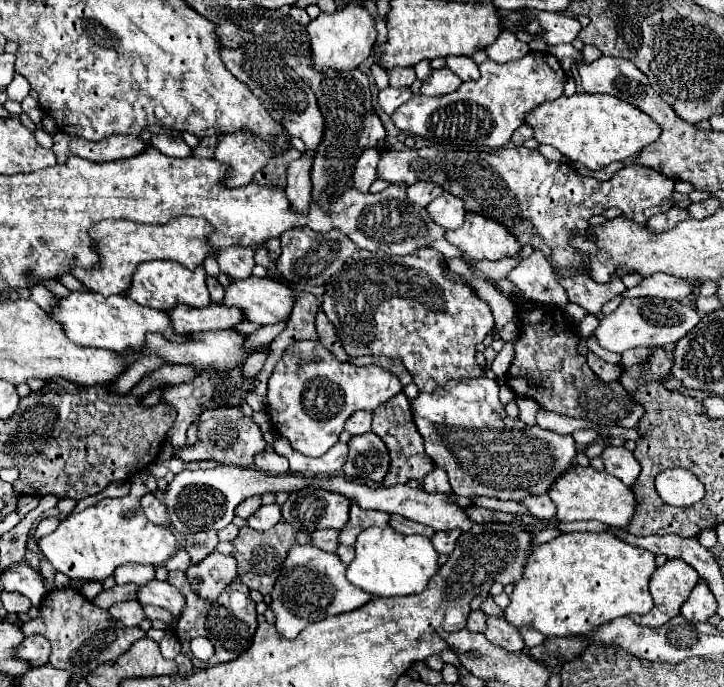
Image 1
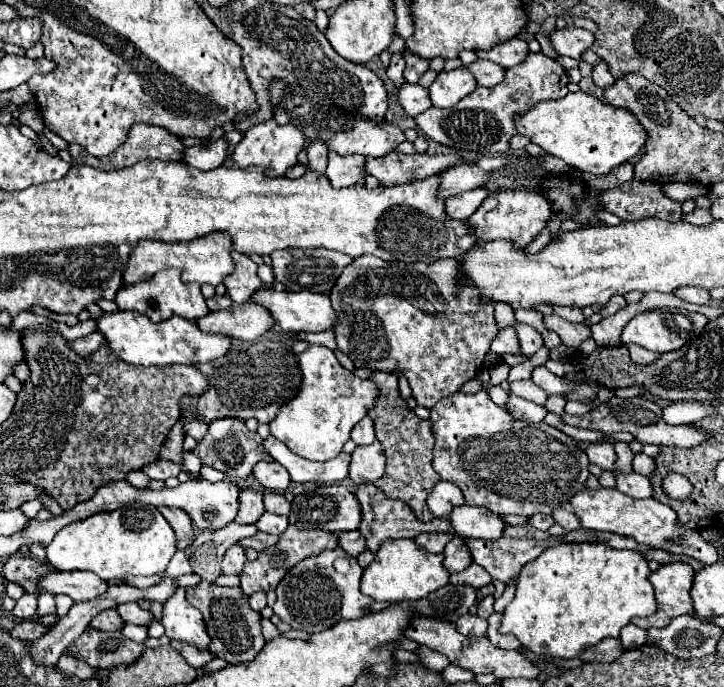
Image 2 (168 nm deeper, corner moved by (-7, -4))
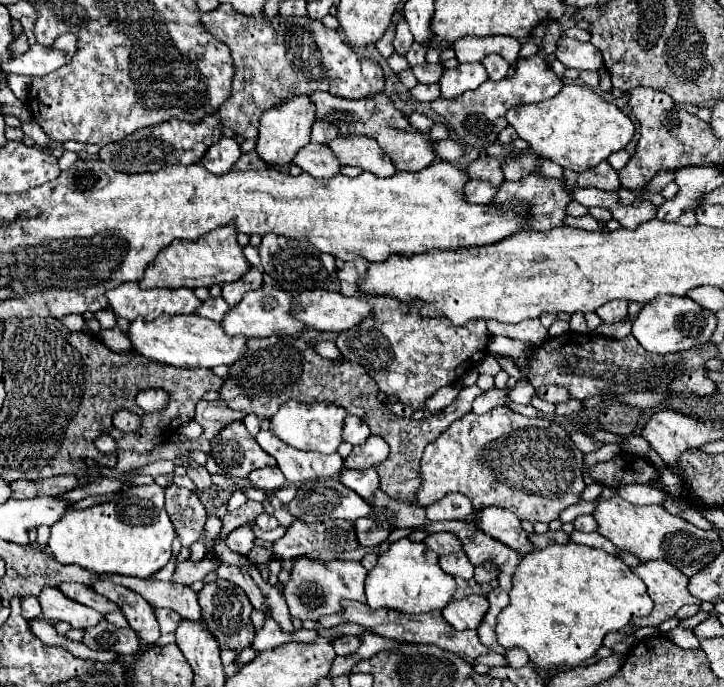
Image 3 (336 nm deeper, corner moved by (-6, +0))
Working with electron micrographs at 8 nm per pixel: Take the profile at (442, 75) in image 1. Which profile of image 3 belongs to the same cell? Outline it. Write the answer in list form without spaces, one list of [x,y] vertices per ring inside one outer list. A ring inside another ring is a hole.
[[[460,63],[454,69],[446,69],[440,77],[440,89],[444,99],[462,95],[464,91],[478,89],[488,79],[482,63]]]

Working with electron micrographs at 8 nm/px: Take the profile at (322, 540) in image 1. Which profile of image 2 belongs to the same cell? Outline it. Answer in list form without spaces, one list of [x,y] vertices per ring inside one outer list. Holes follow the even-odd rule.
[[[347,531],[347,533],[339,533],[339,547],[347,553],[357,557],[361,551],[365,551],[365,543],[361,541],[363,537],[357,531]]]

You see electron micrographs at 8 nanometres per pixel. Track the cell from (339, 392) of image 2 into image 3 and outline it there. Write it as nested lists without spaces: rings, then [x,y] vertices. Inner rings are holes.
[[[286,401],[278,413],[272,417],[270,431],[288,443],[294,449],[300,451],[320,451],[320,453],[334,453],[338,445],[342,443],[342,423],[348,413],[336,405],[330,403],[298,403],[298,401]]]

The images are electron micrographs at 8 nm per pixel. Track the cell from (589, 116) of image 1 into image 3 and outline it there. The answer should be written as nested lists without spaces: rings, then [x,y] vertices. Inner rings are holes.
[[[564,85],[552,99],[512,107],[506,113],[506,121],[534,153],[576,173],[582,173],[624,149],[634,135],[634,123],[614,103],[604,101],[586,85]]]

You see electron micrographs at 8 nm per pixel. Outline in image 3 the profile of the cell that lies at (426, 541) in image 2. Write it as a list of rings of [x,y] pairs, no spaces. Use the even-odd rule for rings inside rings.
[[[432,533],[426,537],[424,541],[432,551],[436,551],[438,555],[446,555],[446,553],[456,553],[462,551],[462,543],[456,535],[452,533]]]

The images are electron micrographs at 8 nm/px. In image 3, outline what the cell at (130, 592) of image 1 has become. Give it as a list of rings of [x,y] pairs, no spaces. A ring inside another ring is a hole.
[[[154,609],[154,613],[160,623],[162,633],[174,633],[178,629],[178,625],[182,623],[182,617],[178,617],[178,613],[174,613],[170,609]]]

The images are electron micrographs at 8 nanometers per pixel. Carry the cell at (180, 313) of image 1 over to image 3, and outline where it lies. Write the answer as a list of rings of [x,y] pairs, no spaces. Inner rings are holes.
[[[264,285],[256,291],[246,293],[242,301],[226,313],[226,317],[222,319],[222,327],[228,335],[246,335],[248,339],[272,337],[272,335],[298,335],[306,327],[290,315],[292,303],[294,303],[294,297],[284,289],[280,289],[278,285],[270,285],[270,287]]]

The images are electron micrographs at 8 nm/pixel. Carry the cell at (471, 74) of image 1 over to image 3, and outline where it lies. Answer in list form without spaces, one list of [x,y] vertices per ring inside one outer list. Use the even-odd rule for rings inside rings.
[[[486,55],[482,59],[482,65],[486,67],[490,79],[504,79],[506,71],[510,67],[510,63],[504,57],[498,57],[498,55]]]

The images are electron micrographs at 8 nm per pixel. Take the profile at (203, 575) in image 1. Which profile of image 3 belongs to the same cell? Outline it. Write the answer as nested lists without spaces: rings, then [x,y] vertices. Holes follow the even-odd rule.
[[[242,525],[242,527],[234,529],[226,537],[226,545],[238,555],[248,555],[250,549],[254,547],[254,531],[250,529],[250,525]]]

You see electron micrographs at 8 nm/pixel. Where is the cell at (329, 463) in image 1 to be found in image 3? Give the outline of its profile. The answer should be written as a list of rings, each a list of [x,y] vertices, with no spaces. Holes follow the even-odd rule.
[[[260,431],[256,435],[258,445],[270,453],[276,461],[280,471],[290,483],[318,479],[318,477],[332,477],[338,475],[342,469],[342,457],[338,453],[314,453],[314,451],[298,451],[274,437],[270,431]]]

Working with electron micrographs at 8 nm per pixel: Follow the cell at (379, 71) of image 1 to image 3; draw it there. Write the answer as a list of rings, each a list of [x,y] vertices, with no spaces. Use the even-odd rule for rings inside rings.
[[[392,23],[390,29],[382,35],[382,39],[376,41],[376,49],[380,51],[382,57],[390,57],[390,55],[394,53],[394,49],[392,49],[392,41],[394,41],[394,23]]]

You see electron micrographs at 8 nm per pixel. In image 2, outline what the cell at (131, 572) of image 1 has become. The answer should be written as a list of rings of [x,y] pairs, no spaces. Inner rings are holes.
[[[177,551],[175,557],[173,557],[173,561],[169,563],[169,567],[165,569],[163,575],[175,579],[175,577],[179,577],[179,575],[183,575],[183,573],[191,573],[191,567],[189,567],[189,563],[187,563],[185,553],[183,553],[183,551]]]

